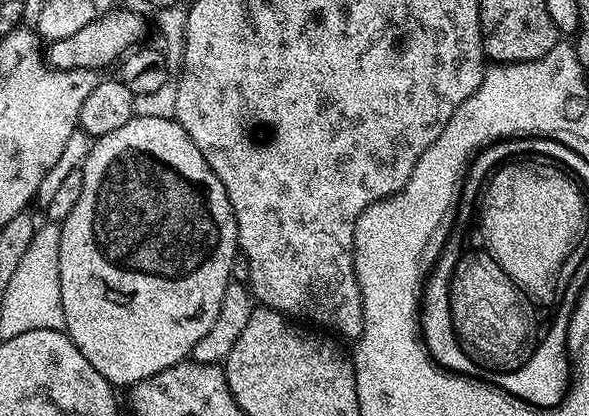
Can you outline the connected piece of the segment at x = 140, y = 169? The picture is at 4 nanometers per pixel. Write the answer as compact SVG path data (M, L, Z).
M133 116L129 122L122 124L114 132L106 132L106 136L95 139L89 148L82 169L82 196L78 196L78 204L74 204L74 212L66 216L61 225L61 248L58 252L58 268L61 270L62 311L65 313L64 330L69 338L94 364L94 368L113 387L131 388L136 382L146 380L174 364L185 361L191 355L194 344L210 332L214 320L218 316L218 308L222 308L222 295L226 292L230 281L230 264L238 252L236 241L236 221L230 200L226 196L226 188L222 188L222 180L214 176L210 164L198 152L198 144L190 140L186 128L175 118L159 118L158 116Z

